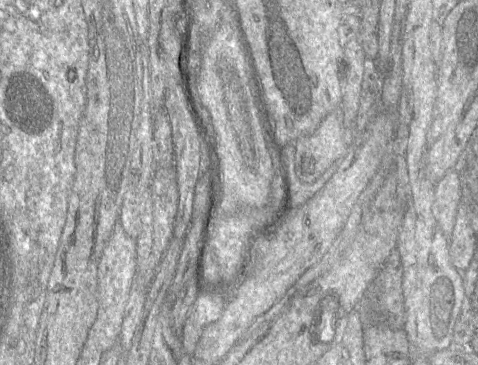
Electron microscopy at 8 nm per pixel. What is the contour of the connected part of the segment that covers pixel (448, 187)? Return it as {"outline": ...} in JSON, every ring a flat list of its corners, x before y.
{"outline":[[453,169,436,183,435,199,432,204,433,215,449,241,461,200,461,182,456,170]]}

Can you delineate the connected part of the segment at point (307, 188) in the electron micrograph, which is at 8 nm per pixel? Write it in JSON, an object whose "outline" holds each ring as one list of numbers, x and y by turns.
{"outline":[[295,142,285,145,285,155,289,160,289,181,287,181,288,204,294,208,300,207,311,199,338,170,339,162,333,163,313,183,302,182,295,173]]}

